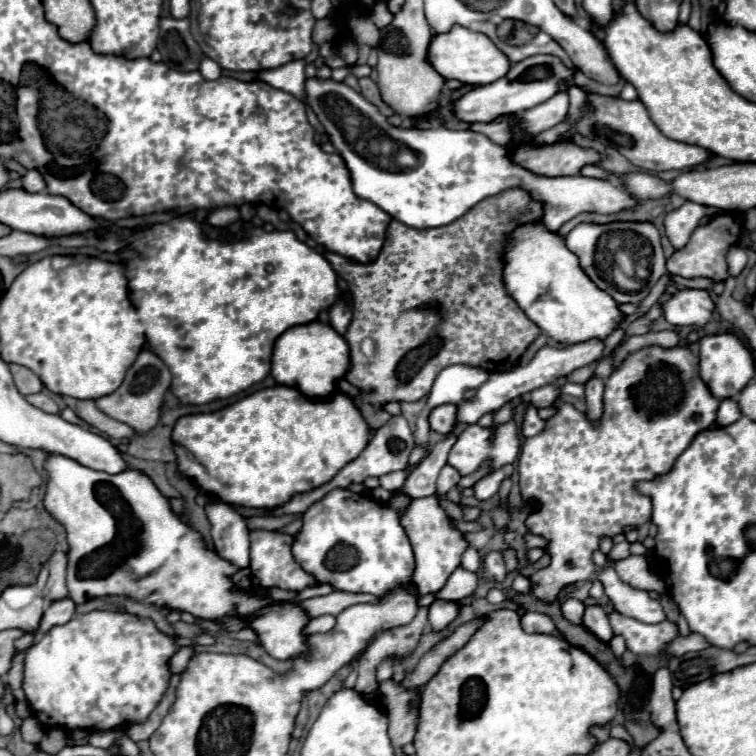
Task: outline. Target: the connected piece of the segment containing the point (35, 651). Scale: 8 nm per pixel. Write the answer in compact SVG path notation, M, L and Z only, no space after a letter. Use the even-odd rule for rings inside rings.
M104 610L74 616L68 624L50 628L44 638L26 654L24 692L30 702L30 712L46 730L60 726L66 732L72 732L76 728L84 728L90 732L110 730L122 724L144 722L156 708L168 686L168 660L176 650L176 642L162 634L150 618Z

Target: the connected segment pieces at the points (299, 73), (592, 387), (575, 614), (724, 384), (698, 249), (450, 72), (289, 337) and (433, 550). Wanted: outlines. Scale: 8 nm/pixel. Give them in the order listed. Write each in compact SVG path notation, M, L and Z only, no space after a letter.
M294 60L294 62L288 62L284 66L278 66L278 68L272 68L272 70L262 70L258 74L258 78L262 82L270 84L272 88L290 92L292 96L296 96L302 101L306 100L306 92L304 92L304 82L306 82L304 60Z
M590 378L586 382L586 416L590 422L598 424L600 422L600 416L602 416L602 410L604 410L604 404L602 404L602 394L604 394L604 380L598 380L598 378Z
M570 598L570 600L566 600L566 602L560 604L562 616L564 616L568 622L572 622L572 624L582 624L584 608L586 608L586 606L584 606L580 600L574 600L574 598Z
M716 334L716 336L704 336L700 342L700 376L710 388L712 396L718 400L724 398L736 398L740 390L754 378L754 360L750 350L742 344L740 338L734 334Z
M722 212L718 216L714 216L708 224L704 224L702 228L696 228L690 236L690 242L674 252L674 256L666 262L668 272L676 274L676 276L684 276L684 278L696 278L696 276L706 276L712 278L716 282L722 282L728 278L728 268L726 268L726 250L738 240L740 236L740 228L742 228L742 216L740 214L732 214L732 212Z
M454 26L446 34L438 34L432 38L432 44L428 48L428 60L432 66L444 76L444 78L456 78L464 84L472 86L484 86L500 80L510 70L508 56L486 36L480 32L472 32L464 26Z
M310 322L286 330L274 346L272 376L278 384L298 388L310 398L330 398L336 392L336 382L350 370L350 348L346 340L328 324Z
M426 496L412 500L408 510L400 516L402 526L406 528L406 534L412 542L414 556L416 556L416 570L412 576L412 582L418 586L420 594L436 594L448 580L448 576L460 566L462 554L468 548L468 542L464 540L464 534L452 528L452 520L442 510L438 498Z

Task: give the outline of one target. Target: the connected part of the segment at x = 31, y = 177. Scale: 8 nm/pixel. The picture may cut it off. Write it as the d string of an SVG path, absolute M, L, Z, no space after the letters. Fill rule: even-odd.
M26 170L26 174L22 176L22 188L26 192L44 192L46 190L46 182L40 176L40 172L36 170Z

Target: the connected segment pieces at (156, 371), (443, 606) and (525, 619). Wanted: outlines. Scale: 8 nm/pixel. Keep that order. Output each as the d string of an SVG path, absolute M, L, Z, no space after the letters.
M144 348L138 354L136 362L126 372L122 386L116 392L112 392L110 396L98 398L96 404L110 418L132 426L132 430L136 434L148 434L160 420L160 406L162 406L162 398L164 398L166 390L170 388L170 378L172 376L170 376L170 370L166 368L166 364L156 354L152 354L150 350Z
M436 598L430 606L430 624L434 630L446 628L456 616L458 616L458 606L454 602L444 602Z
M526 612L522 616L522 628L530 634L556 634L560 636L554 620L548 614L538 614L538 612Z

